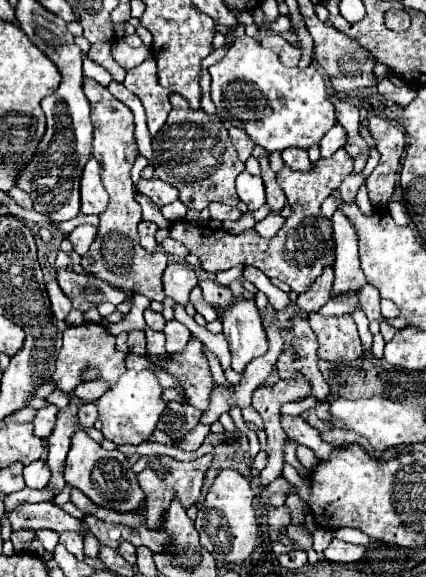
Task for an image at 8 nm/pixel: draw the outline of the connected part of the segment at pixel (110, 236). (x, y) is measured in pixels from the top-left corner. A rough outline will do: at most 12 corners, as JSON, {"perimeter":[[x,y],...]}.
{"perimeter":[[91,78],[93,156],[109,194],[85,272],[163,302],[167,254],[143,250],[133,112]]}

